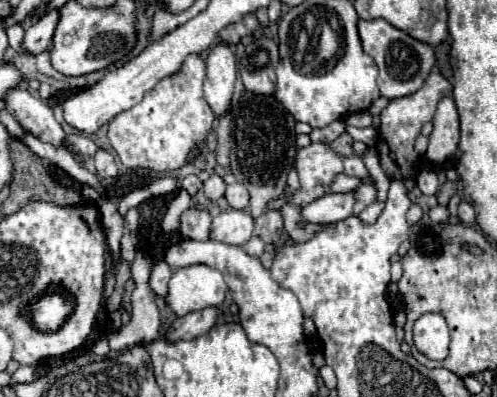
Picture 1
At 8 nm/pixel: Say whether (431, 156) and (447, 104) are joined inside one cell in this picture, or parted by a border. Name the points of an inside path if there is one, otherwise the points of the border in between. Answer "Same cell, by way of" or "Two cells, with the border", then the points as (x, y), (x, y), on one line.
Same cell, by way of (440, 130)

